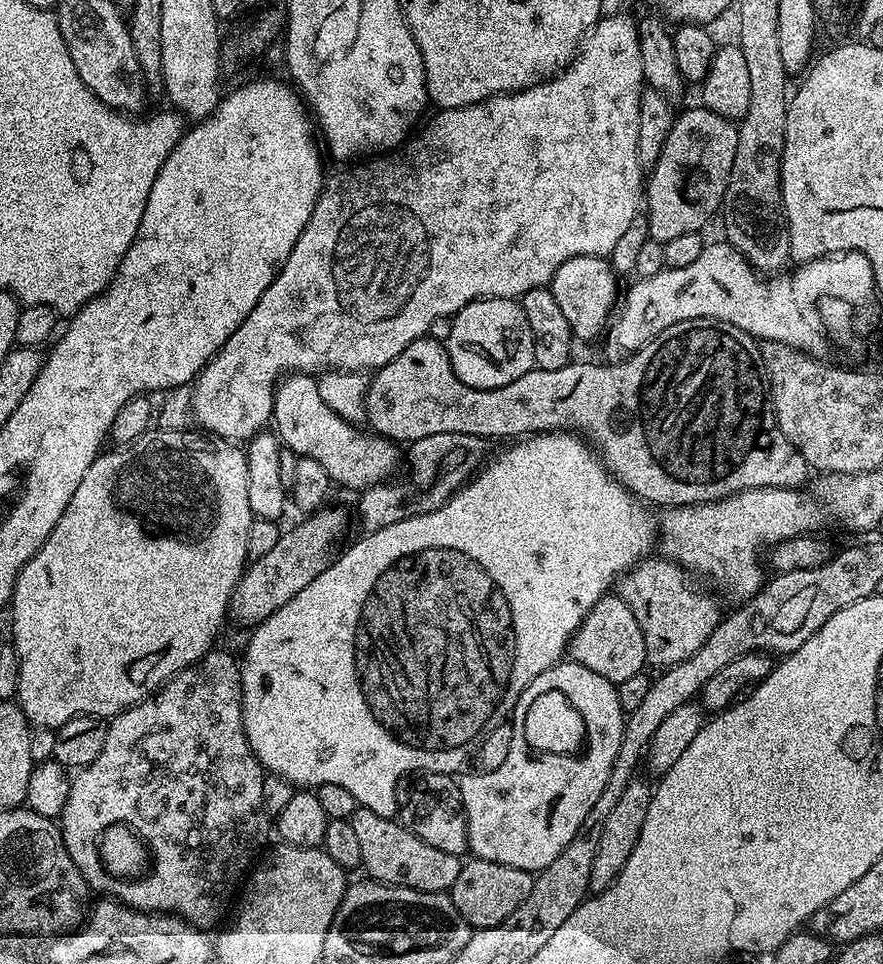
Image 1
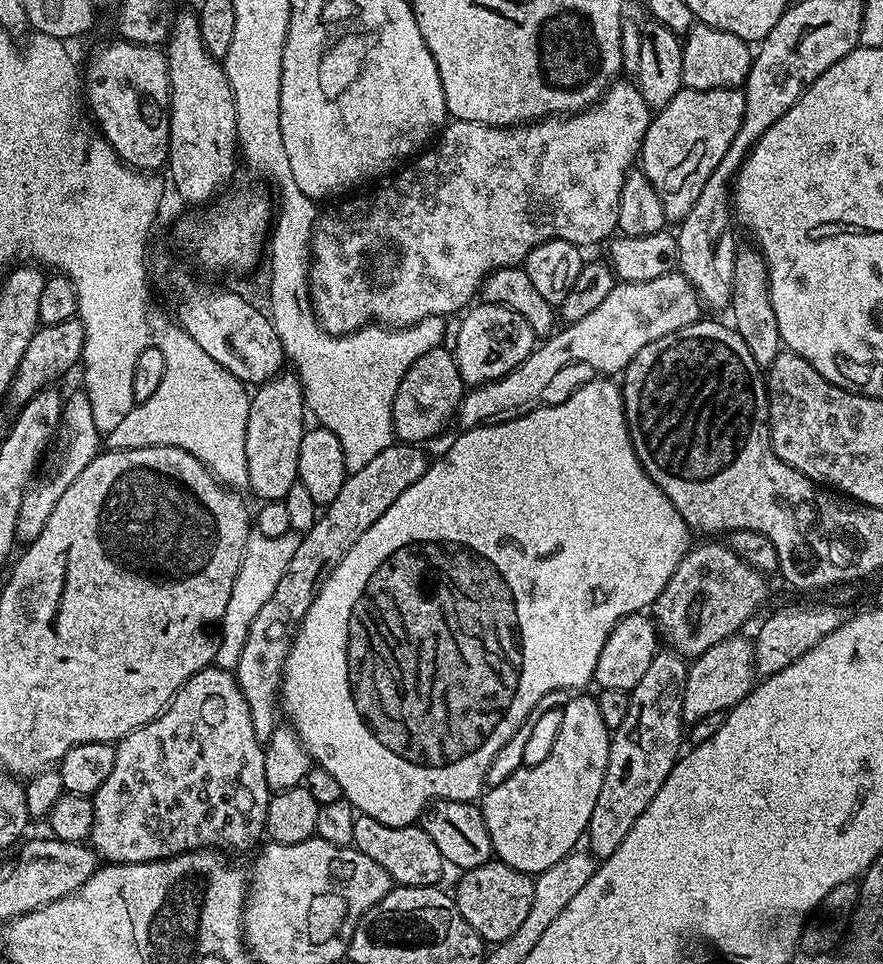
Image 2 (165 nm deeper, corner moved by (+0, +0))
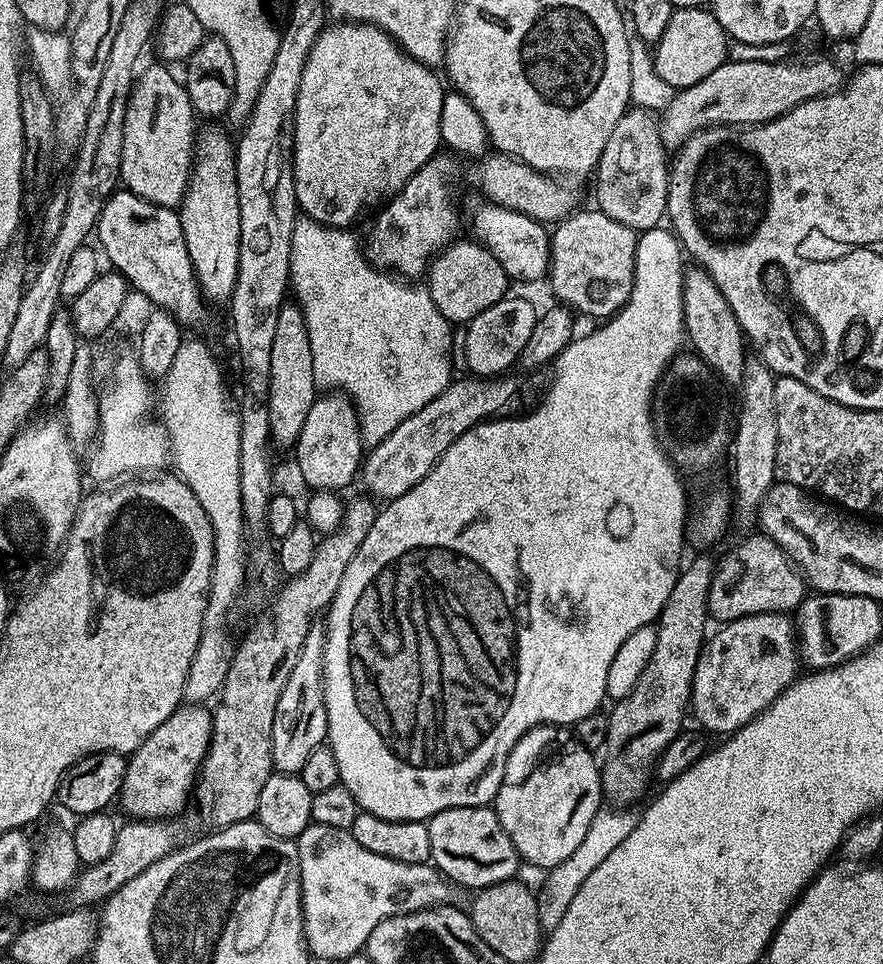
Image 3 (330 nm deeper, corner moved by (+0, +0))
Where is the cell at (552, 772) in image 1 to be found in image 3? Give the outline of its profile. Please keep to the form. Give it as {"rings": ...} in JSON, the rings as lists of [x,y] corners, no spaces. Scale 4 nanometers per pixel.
{"rings":[[[573,746],[566,749],[553,764],[541,763],[521,785],[503,784],[498,790],[494,801],[496,817],[498,822],[502,822],[502,830],[510,834],[510,842],[514,842],[516,853],[525,865],[533,864],[536,868],[547,870],[558,866],[558,862],[566,862],[566,858],[570,858],[582,842],[586,830],[590,830],[594,814],[602,807],[601,765],[592,756],[595,756],[593,749]]]}

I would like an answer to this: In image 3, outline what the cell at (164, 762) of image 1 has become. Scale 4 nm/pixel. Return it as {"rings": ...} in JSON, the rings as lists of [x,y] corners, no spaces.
{"rings":[[[181,706],[177,708],[154,734],[150,734],[138,746],[136,751],[127,757],[128,769],[126,778],[120,787],[118,804],[124,807],[125,817],[133,820],[166,820],[179,817],[184,807],[189,807],[190,797],[193,795],[200,767],[208,757],[208,747],[212,741],[212,712],[204,706]]]}

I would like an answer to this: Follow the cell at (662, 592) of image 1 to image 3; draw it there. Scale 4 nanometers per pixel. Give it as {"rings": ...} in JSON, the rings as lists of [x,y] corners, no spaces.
{"rings":[[[748,536],[733,552],[719,557],[710,582],[708,614],[713,621],[727,622],[743,616],[779,612],[795,613],[804,601],[806,581],[779,546],[769,536]]]}

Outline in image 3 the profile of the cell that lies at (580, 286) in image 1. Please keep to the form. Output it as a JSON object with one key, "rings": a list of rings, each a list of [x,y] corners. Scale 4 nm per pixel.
{"rings":[[[483,202],[472,212],[472,232],[479,243],[502,262],[502,270],[506,270],[509,281],[541,280],[548,274],[550,262],[550,232],[541,221],[530,218],[521,212],[503,208],[501,204]]]}

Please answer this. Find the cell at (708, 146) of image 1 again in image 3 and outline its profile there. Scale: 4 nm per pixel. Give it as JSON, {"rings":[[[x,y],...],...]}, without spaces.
{"rings":[[[816,52],[810,53],[809,56],[800,56],[797,58],[797,60],[794,60],[794,58],[787,58],[780,61],[772,62],[736,61],[729,58],[725,60],[722,66],[718,66],[718,70],[714,70],[710,75],[708,75],[708,77],[702,78],[702,82],[694,82],[694,86],[690,86],[689,88],[682,88],[677,91],[676,97],[674,97],[673,101],[670,102],[668,108],[666,108],[662,112],[662,115],[659,117],[660,137],[662,138],[665,149],[675,150],[679,148],[680,145],[683,144],[689,136],[693,136],[695,132],[700,132],[704,128],[715,128],[717,124],[726,124],[729,126],[751,126],[753,124],[765,124],[766,122],[770,122],[774,118],[778,118],[782,114],[786,114],[790,110],[794,110],[794,106],[798,106],[799,104],[801,104],[802,102],[806,102],[810,98],[818,98],[819,96],[825,96],[826,94],[830,94],[831,92],[839,92],[842,85],[845,83],[845,80],[846,72],[843,72],[843,70],[840,69],[839,66],[836,65],[830,57],[819,56],[819,54]]]}

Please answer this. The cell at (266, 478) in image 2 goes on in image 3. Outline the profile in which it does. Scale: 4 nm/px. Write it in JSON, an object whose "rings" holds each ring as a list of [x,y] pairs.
{"rings":[[[285,302],[278,310],[278,327],[270,350],[270,434],[273,445],[291,449],[306,426],[306,414],[314,406],[318,389],[314,382],[314,354],[310,354],[310,334],[300,305]]]}

